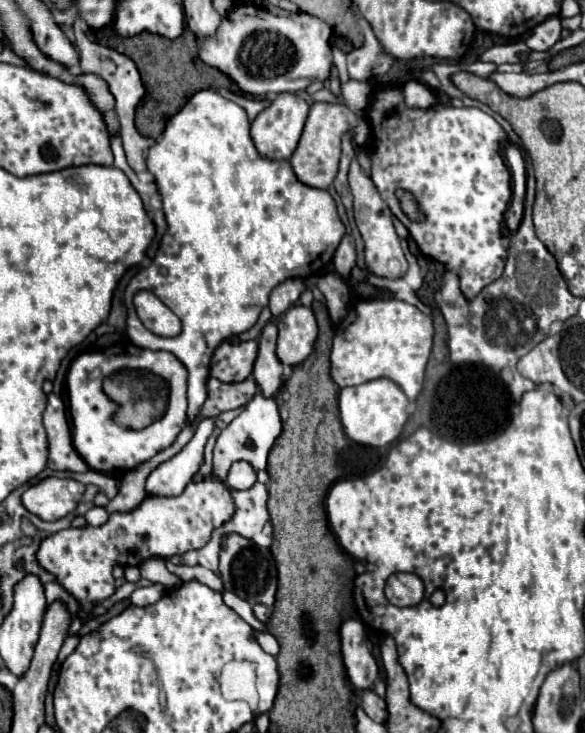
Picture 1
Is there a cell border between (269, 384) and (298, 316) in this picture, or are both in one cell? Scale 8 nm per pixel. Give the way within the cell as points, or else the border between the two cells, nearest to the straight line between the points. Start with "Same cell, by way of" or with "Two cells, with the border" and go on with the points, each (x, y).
Two cells, with the border (277, 324), (278, 338), (276, 355), (278, 356), (278, 359), (281, 361), (281, 364), (283, 364), (283, 366)

